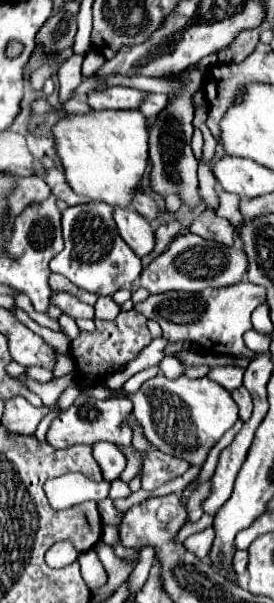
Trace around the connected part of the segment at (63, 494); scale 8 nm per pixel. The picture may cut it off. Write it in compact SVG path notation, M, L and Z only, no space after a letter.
M63 474L45 484L45 494L53 508L63 510L81 504L85 500L95 500L95 502L105 500L109 494L109 484L111 482L107 480L93 482L83 474Z

